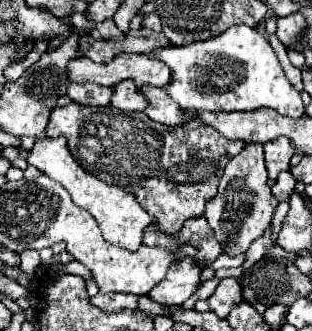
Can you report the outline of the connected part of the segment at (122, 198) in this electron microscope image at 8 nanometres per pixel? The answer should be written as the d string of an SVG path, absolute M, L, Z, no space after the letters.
M63 137L39 139L35 143L35 147L31 149L27 163L37 167L39 171L43 171L49 179L61 183L69 191L73 203L87 209L97 219L97 223L99 223L99 227L103 231L103 237L109 243L119 245L119 247L123 247L127 251L137 251L137 247L141 247L143 233L145 233L145 229L149 225L155 223L155 219L151 219L151 215L137 203L133 193L127 193L125 189L121 189L117 185L107 185L101 179L97 179L97 177L89 175L87 171L83 171L79 167L79 163L73 159L73 155L69 153L67 141Z

